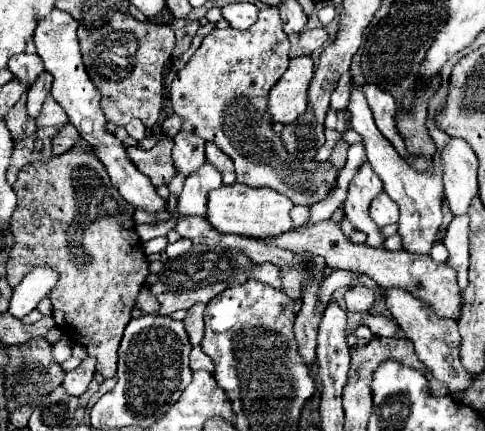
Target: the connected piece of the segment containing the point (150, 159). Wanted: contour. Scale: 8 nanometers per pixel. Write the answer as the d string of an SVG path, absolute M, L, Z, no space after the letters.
M170 138L158 142L152 150L126 148L126 154L132 160L132 164L142 174L146 174L154 186L168 184L170 178L176 174L176 168L174 168L174 162L170 158L170 152L172 152L172 140Z

